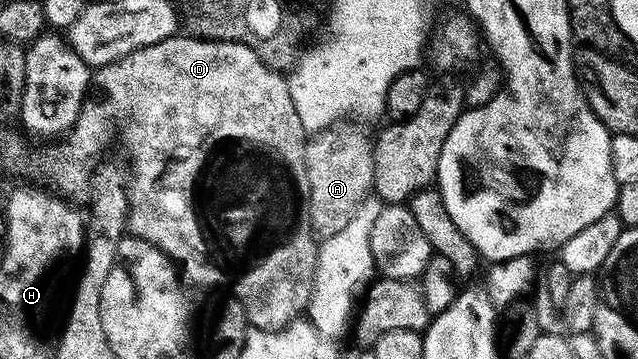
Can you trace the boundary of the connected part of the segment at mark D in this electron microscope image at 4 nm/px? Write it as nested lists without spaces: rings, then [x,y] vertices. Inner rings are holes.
[[[175,36],[162,40],[148,47],[142,47],[124,55],[122,59],[108,63],[95,69],[92,74],[92,89],[88,97],[82,101],[82,107],[74,127],[59,141],[54,144],[54,154],[50,154],[50,162],[54,166],[40,166],[44,177],[50,180],[61,197],[67,200],[75,200],[82,193],[89,191],[92,186],[92,175],[96,169],[98,157],[110,146],[110,141],[117,136],[118,130],[122,133],[122,142],[130,149],[130,158],[134,161],[134,167],[129,167],[128,197],[130,209],[128,211],[128,230],[133,237],[143,238],[156,248],[160,248],[169,257],[171,262],[180,267],[180,274],[187,283],[194,286],[226,286],[230,278],[222,266],[217,266],[210,259],[210,250],[234,250],[238,246],[238,230],[275,230],[282,234],[282,243],[271,252],[267,258],[259,260],[255,266],[247,268],[243,274],[234,278],[233,297],[241,302],[246,309],[246,317],[249,318],[251,327],[259,330],[285,330],[287,326],[294,325],[307,313],[310,299],[313,296],[314,277],[318,272],[318,248],[313,229],[310,227],[309,186],[308,172],[305,171],[305,148],[308,141],[308,132],[304,124],[300,124],[300,112],[296,112],[296,104],[293,103],[290,83],[285,77],[282,78],[261,58],[259,51],[249,42],[221,42],[215,38],[196,38],[193,36]],[[213,154],[222,155],[218,158],[218,166],[214,166]]]

